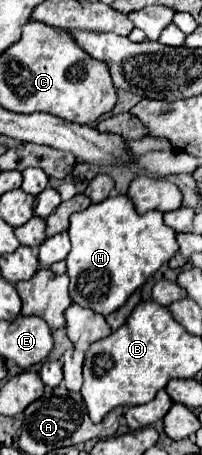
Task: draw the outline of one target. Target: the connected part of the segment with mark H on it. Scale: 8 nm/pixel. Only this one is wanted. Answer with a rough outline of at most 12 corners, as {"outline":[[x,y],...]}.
{"outline":[[126,195],[72,213],[70,297],[108,317],[178,251]]}

